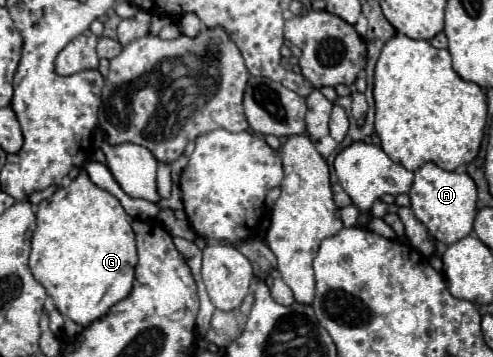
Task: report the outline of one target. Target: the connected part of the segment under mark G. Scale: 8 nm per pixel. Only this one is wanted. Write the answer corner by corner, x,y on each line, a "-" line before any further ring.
85,170
79,172
71,186
59,188
49,200
43,200
37,206
37,230
31,240
29,268
35,280
45,286
57,310
71,318
77,326
87,328
95,320
105,318
111,306
129,296
135,280
135,266
137,266
135,234
123,206
113,194
97,188
85,174

